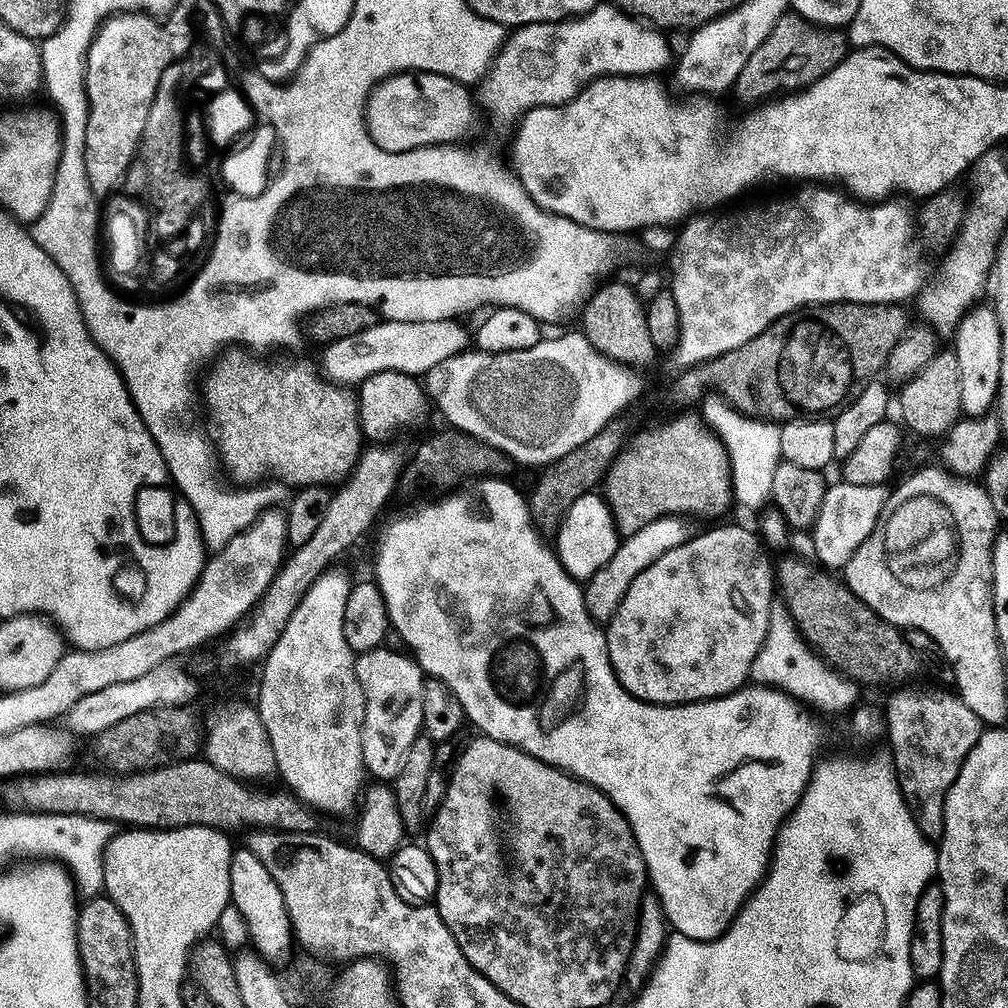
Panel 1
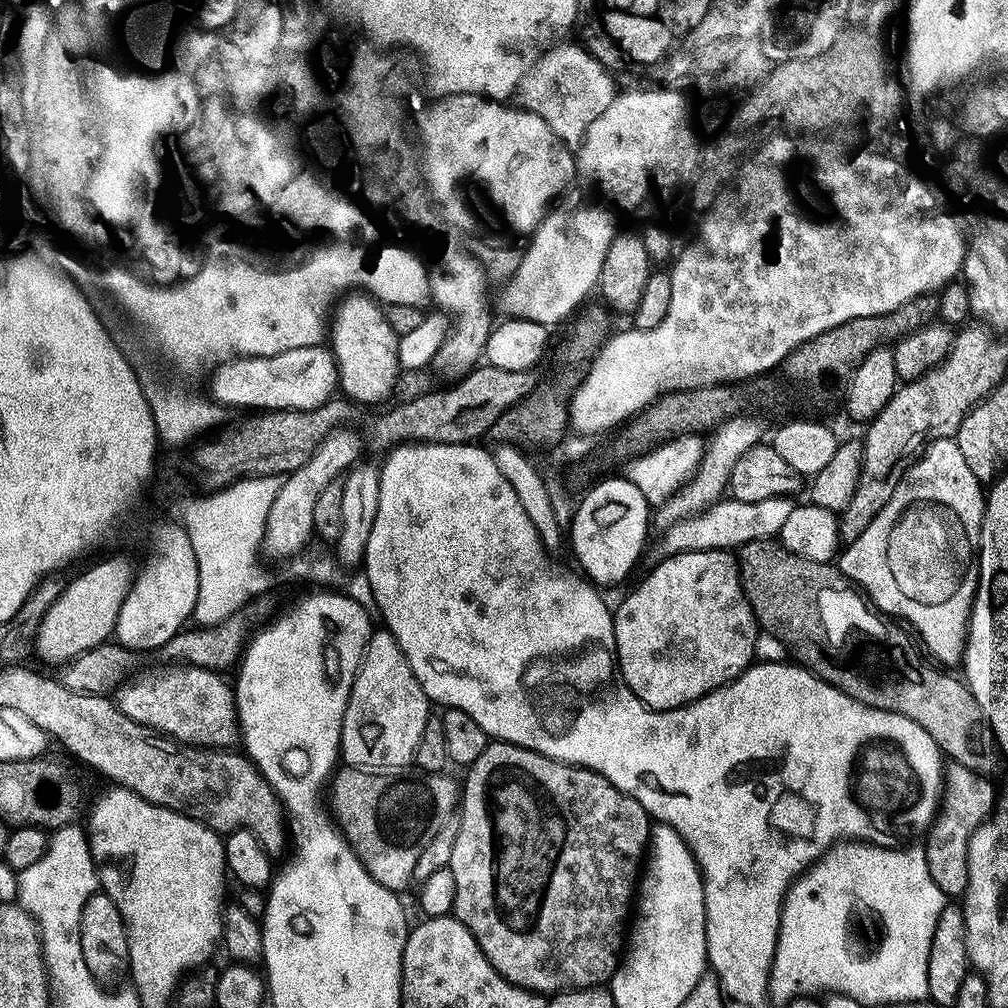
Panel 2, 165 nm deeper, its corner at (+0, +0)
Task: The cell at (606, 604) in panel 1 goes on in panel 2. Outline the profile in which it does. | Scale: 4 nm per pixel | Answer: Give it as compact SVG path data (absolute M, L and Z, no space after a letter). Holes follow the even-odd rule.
M785 496L762 499L761 502L742 502L732 497L725 500L722 498L696 516L673 524L670 534L678 538L676 546L679 551L704 551L712 548L720 551L736 550L746 542L771 539L779 535L794 508L793 499Z

